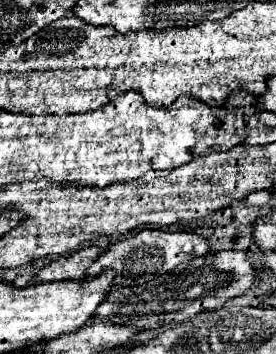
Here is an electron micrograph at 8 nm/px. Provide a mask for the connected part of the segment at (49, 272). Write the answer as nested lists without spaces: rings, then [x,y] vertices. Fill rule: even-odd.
[[[97,246],[81,248],[73,254],[59,256],[51,264],[47,264],[43,270],[37,272],[35,282],[61,282],[61,280],[81,280],[85,278],[87,268],[97,260],[97,256],[103,250]]]

